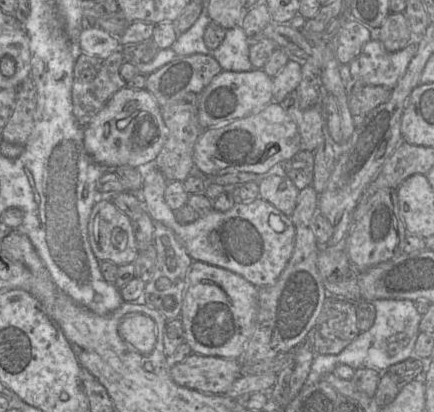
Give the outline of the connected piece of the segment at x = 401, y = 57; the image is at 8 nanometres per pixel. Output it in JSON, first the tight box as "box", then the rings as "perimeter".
{"box":[349,36,417,89],"perimeter":[[[375,36],[349,64],[351,78],[360,76],[365,85],[386,86],[392,89],[406,72],[416,52],[417,38],[402,50],[390,52]]]}

